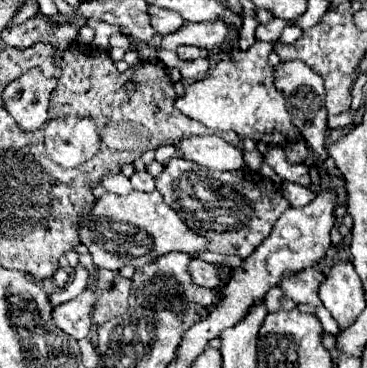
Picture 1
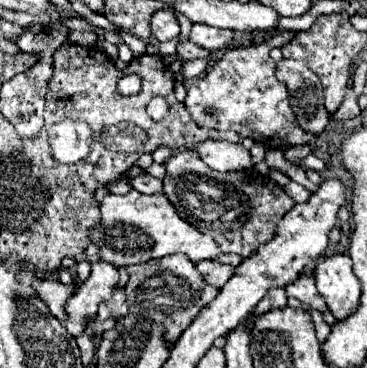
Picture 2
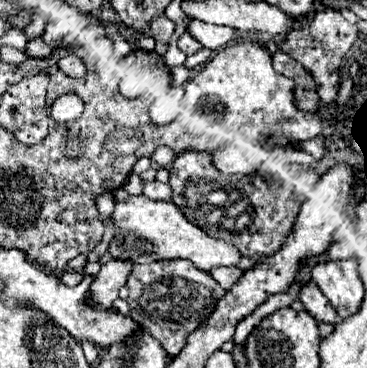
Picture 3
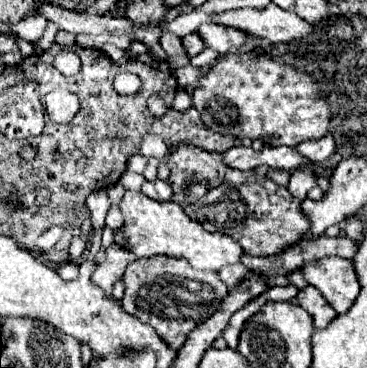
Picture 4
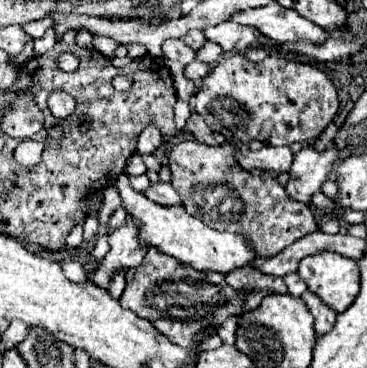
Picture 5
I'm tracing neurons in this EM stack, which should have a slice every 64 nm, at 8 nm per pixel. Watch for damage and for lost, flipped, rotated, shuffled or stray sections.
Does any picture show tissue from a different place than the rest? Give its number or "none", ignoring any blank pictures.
none

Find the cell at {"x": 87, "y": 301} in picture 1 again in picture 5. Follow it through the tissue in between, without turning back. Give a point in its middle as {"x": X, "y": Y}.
{"x": 127, "y": 252}

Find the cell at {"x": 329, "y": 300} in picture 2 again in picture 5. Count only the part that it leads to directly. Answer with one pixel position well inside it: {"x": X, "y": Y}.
{"x": 336, "y": 280}

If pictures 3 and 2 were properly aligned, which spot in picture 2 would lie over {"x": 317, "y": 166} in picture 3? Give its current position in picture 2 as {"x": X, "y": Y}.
{"x": 321, "y": 169}

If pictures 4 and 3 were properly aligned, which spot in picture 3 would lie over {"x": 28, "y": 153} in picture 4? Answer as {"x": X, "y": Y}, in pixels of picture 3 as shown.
{"x": 32, "y": 157}

